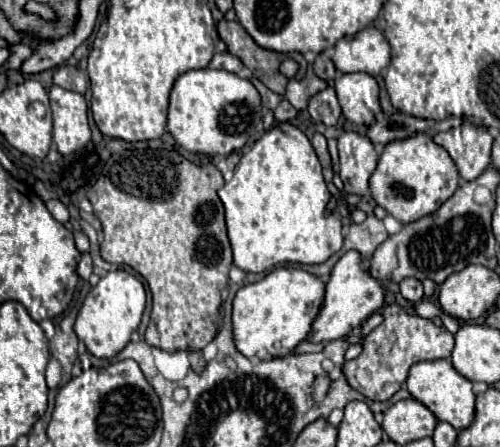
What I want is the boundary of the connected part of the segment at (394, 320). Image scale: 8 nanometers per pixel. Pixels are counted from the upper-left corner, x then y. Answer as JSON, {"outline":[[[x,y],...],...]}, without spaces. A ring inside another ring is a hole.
{"outline":[[[400,305],[384,307],[382,317],[384,321],[364,337],[362,353],[342,367],[348,385],[372,401],[388,401],[400,391],[414,363],[450,357],[454,349],[454,337],[446,327],[436,327],[430,319],[410,315]]]}

